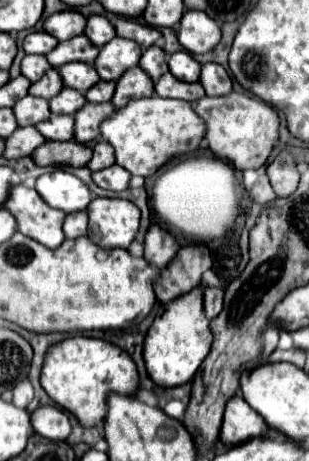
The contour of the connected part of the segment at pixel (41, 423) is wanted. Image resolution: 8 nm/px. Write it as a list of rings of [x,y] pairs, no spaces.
[[[42,405],[30,415],[30,423],[34,431],[50,441],[66,441],[72,427],[64,411],[54,405]]]

